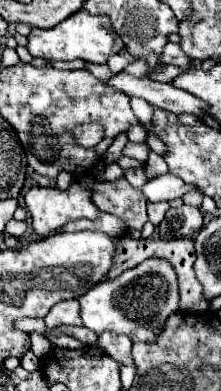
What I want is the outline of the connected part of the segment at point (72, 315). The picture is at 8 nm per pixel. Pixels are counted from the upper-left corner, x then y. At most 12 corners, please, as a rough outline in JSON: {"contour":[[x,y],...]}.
{"contour":[[78,300],[56,304],[46,326],[82,326]]}

